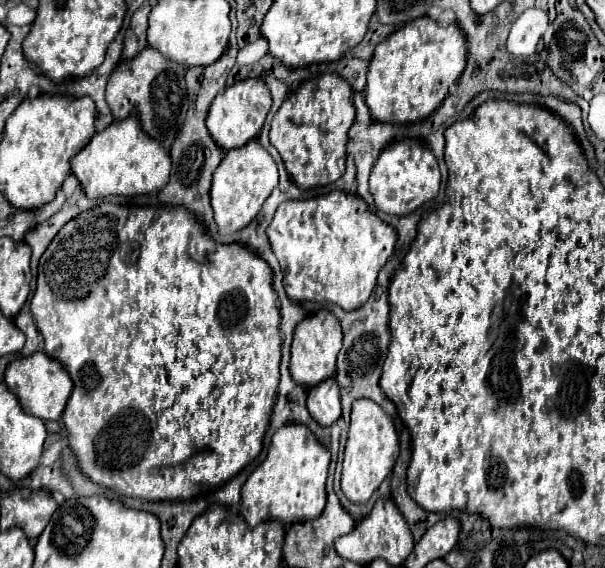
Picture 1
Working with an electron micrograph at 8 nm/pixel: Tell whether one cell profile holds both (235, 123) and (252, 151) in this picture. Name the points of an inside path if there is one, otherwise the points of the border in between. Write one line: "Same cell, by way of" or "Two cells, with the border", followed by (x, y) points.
Two cells, with the border (224, 151), (240, 148), (241, 146), (247, 144), (247, 142), (257, 139)

